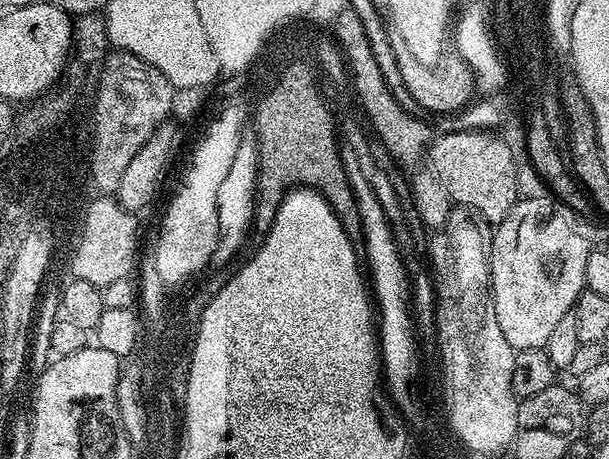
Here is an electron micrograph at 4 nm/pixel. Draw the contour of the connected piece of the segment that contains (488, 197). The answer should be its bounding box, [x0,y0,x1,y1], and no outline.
[430,129,518,225]

